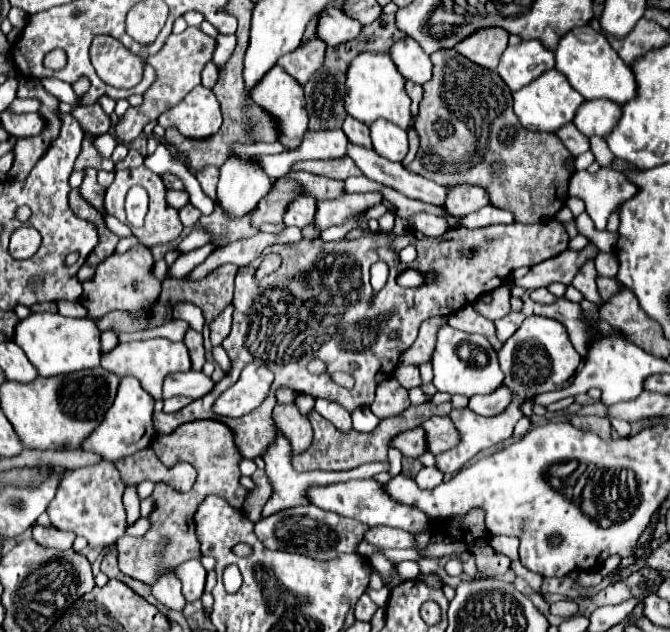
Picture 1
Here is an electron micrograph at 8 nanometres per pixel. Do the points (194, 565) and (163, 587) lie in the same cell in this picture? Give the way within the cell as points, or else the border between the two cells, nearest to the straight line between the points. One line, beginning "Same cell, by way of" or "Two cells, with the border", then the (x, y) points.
Two cells, with the border (175, 571), (175, 575), (177, 575), (177, 577), (180, 579), (182, 594), (183, 597), (186, 599), (187, 603)

